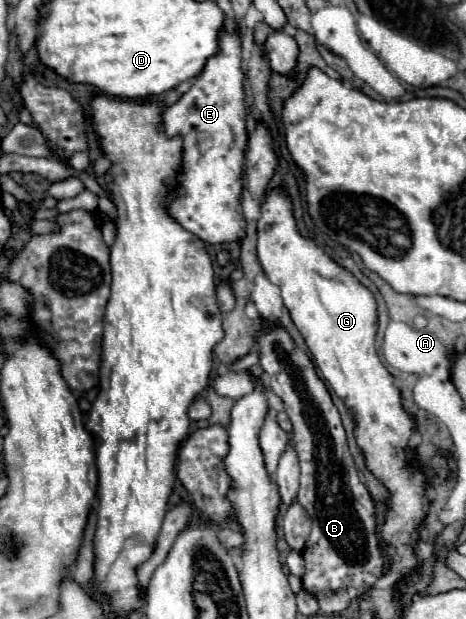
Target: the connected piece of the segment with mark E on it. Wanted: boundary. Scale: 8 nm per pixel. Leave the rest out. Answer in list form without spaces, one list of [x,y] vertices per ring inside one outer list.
[[[223,28],[221,52],[211,56],[189,92],[163,114],[165,134],[183,136],[183,172],[179,174],[177,196],[169,204],[171,216],[191,234],[207,244],[221,244],[221,232],[245,232],[241,222],[241,164],[245,150],[245,110],[241,36]]]

